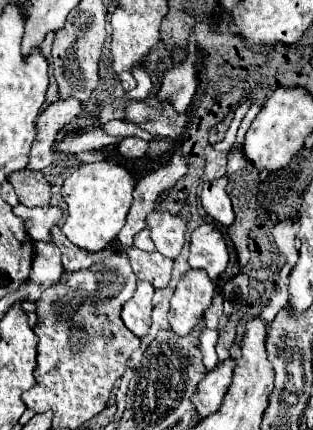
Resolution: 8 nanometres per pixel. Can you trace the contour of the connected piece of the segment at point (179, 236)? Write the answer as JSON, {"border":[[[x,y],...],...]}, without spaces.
{"border":[[[155,210],[147,216],[147,230],[151,232],[151,238],[163,254],[169,258],[175,258],[181,254],[181,248],[185,244],[185,232],[187,232],[187,220],[171,214],[169,210]]]}

